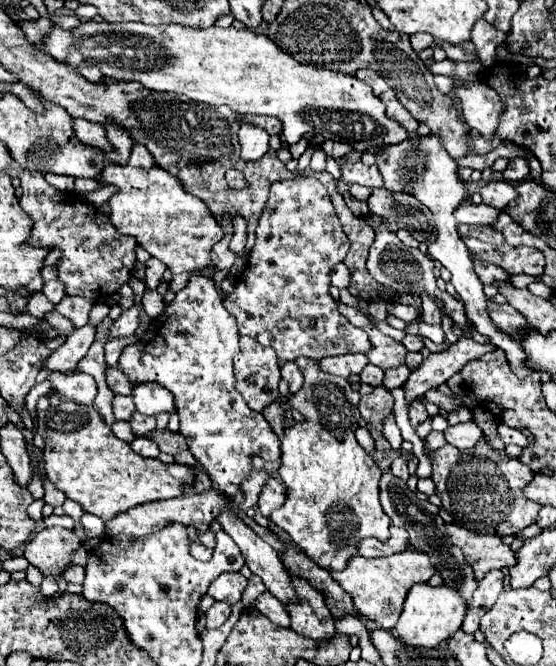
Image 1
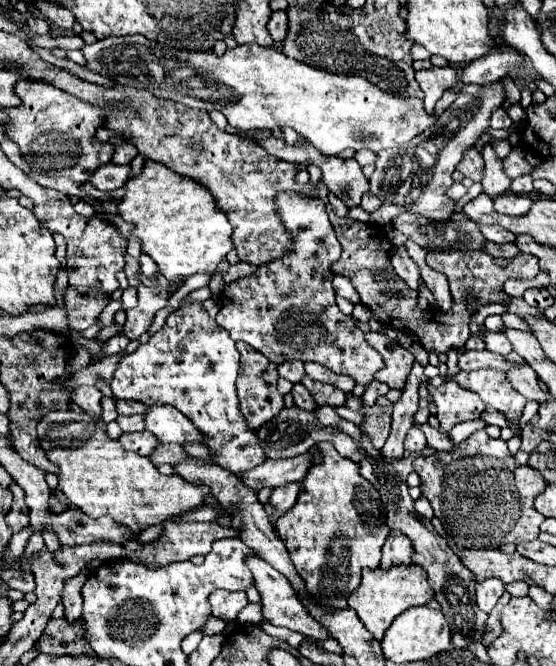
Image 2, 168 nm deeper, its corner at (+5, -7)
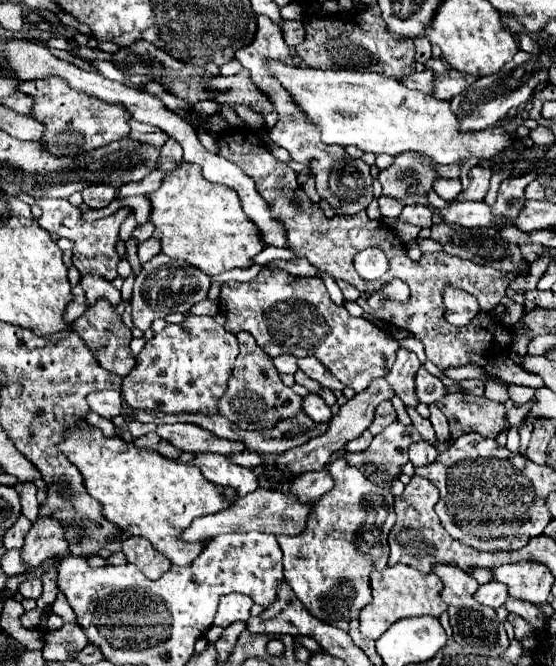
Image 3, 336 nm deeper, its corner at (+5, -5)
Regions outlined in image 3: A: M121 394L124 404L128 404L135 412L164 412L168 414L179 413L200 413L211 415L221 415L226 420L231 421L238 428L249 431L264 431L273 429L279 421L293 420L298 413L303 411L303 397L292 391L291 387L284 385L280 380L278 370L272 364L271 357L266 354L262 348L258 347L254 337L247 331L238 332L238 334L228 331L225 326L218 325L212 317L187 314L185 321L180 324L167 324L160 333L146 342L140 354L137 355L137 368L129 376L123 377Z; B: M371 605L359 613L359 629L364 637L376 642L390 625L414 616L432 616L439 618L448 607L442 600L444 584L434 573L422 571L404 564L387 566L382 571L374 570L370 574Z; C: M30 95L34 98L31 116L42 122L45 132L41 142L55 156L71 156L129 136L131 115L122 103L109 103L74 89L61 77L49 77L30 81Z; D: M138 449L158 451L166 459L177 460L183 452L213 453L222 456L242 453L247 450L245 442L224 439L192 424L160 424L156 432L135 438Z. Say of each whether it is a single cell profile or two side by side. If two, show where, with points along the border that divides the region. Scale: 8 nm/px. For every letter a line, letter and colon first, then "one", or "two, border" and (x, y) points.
A: two, border (236, 334), (238, 351), (227, 378), (226, 388), (216, 404), (219, 414)
B: one
C: one
D: two, border (155, 433), (169, 442), (182, 452)

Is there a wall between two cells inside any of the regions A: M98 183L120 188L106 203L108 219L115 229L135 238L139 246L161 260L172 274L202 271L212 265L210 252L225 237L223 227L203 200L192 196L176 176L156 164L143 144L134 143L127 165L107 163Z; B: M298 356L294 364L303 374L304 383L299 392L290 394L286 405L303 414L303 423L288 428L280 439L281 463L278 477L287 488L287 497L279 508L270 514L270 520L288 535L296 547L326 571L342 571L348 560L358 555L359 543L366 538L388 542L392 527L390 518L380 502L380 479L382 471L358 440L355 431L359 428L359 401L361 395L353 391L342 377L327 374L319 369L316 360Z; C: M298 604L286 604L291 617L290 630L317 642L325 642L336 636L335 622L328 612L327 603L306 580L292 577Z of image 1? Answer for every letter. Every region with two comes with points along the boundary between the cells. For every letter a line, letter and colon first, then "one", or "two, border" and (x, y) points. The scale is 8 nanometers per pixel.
A: one
B: one
C: one

